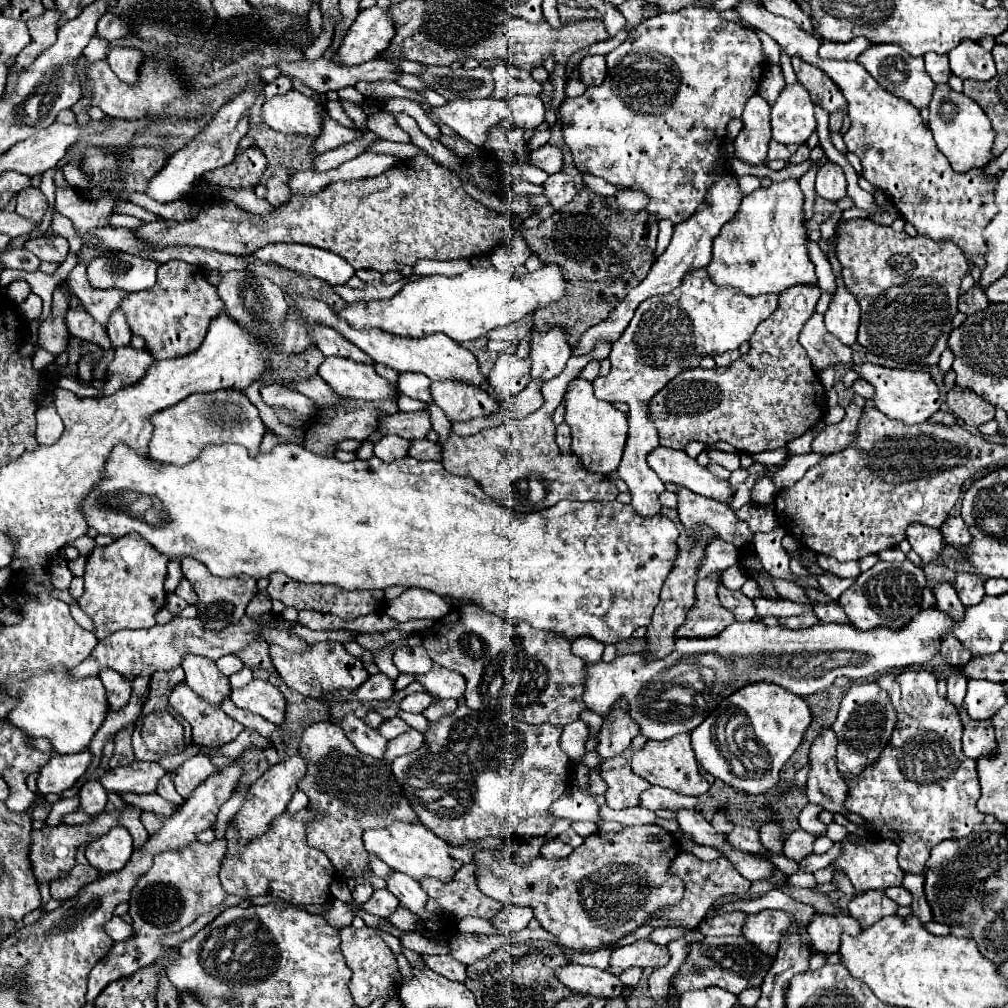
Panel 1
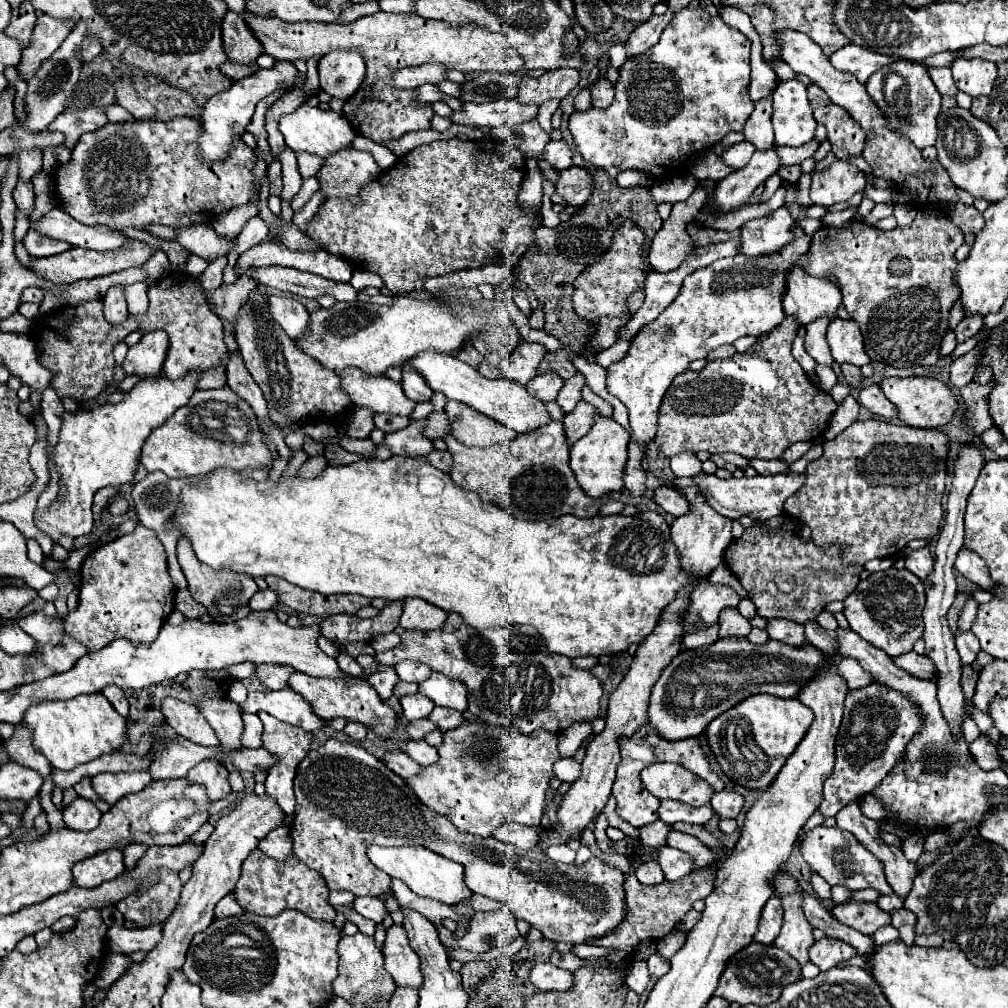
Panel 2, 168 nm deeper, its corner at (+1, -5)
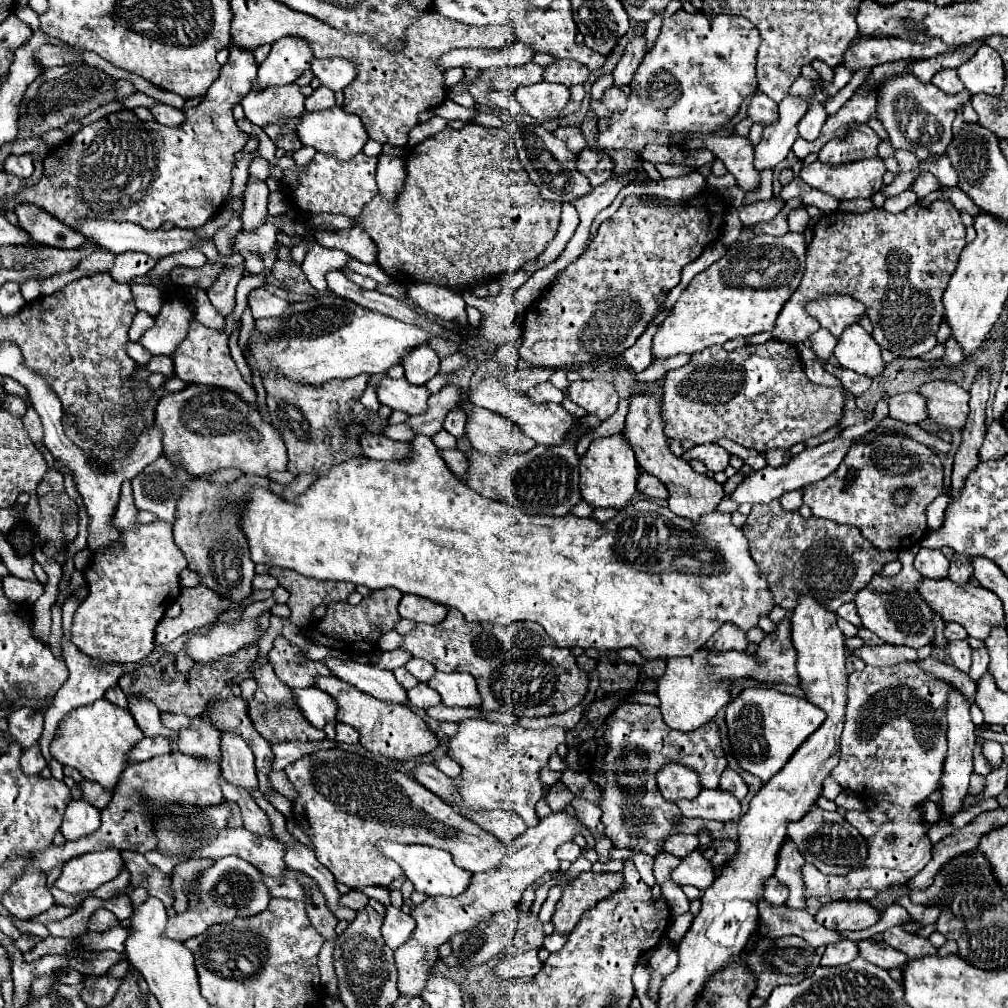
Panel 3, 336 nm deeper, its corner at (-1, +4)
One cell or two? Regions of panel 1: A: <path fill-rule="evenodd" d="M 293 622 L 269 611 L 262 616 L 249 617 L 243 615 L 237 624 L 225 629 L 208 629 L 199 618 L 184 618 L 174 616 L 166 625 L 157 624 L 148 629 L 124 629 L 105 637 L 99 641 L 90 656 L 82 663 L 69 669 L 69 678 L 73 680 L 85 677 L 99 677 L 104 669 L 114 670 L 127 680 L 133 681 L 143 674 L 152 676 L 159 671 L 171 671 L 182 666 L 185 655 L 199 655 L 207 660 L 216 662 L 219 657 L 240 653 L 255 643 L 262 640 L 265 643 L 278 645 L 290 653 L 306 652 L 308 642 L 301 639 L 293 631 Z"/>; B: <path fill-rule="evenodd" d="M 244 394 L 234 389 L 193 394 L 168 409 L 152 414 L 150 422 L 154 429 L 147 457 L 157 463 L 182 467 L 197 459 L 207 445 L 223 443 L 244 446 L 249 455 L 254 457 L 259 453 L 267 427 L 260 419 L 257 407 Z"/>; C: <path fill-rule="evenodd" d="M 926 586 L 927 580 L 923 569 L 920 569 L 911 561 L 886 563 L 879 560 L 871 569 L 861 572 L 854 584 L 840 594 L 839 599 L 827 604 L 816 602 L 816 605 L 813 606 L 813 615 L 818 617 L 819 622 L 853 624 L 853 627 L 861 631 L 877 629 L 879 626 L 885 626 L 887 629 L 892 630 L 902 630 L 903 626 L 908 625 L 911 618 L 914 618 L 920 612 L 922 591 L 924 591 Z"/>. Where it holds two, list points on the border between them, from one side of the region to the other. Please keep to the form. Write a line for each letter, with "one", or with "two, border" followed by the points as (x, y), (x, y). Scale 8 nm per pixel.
A: one
B: one
C: two, border (835, 601), (844, 612), (851, 623)

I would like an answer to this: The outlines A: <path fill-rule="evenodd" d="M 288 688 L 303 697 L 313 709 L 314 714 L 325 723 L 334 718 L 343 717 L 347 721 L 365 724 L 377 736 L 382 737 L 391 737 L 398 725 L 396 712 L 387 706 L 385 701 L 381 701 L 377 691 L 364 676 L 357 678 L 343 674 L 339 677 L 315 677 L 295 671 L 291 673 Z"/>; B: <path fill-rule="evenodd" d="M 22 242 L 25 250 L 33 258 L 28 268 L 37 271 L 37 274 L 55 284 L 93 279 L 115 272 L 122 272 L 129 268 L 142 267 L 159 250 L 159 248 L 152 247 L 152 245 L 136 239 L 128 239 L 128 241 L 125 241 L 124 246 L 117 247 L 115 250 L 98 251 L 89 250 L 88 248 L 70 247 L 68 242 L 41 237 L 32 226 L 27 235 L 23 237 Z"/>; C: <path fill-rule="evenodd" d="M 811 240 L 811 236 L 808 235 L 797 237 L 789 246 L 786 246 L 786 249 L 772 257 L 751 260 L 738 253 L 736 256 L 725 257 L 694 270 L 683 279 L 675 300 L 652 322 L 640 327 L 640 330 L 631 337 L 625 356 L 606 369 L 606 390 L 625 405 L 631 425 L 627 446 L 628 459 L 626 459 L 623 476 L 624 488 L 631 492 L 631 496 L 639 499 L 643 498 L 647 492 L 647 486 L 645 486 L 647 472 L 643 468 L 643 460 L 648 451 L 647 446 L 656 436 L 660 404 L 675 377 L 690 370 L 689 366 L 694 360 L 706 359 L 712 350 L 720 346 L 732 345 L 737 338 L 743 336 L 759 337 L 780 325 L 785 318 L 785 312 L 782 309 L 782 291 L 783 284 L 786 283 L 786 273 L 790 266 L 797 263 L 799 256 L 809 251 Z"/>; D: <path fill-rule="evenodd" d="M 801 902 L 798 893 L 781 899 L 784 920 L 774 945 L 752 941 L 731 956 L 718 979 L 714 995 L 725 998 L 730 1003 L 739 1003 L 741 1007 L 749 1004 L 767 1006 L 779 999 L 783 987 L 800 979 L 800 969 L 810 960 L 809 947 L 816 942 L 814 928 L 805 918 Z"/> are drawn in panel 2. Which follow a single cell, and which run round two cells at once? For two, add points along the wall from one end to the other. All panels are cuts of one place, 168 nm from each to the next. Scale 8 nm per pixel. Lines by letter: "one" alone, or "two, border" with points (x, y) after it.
A: one
B: two, border (70, 249), (54, 255), (40, 258), (35, 257), (33, 259)
C: one
D: two, border (773, 945), (788, 953), (800, 968)

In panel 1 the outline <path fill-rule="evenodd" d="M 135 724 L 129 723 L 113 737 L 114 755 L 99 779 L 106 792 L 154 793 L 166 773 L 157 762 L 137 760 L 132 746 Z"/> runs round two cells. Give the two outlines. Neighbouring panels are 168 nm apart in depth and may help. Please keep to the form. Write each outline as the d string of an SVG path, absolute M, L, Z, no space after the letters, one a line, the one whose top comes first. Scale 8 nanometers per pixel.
M129 723L128 726L122 728L122 730L116 733L113 737L114 755L111 757L107 770L118 768L121 766L131 765L134 761L137 761L133 746L132 746L132 734L135 729L136 723Z
M137 760L131 765L106 770L99 783L106 792L143 794L156 792L158 781L165 775L157 762Z

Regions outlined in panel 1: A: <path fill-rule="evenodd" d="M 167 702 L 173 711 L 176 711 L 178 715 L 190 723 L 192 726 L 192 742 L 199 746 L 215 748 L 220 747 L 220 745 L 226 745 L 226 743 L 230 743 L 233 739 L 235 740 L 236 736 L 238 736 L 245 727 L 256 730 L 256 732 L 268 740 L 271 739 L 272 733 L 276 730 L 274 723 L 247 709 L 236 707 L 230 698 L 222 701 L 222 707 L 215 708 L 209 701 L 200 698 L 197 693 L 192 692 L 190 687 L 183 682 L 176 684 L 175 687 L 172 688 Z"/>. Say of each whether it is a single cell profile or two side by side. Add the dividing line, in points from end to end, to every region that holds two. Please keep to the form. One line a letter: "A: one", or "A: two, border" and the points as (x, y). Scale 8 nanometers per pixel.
A: two, border (220, 708), (233, 718), (245, 726)

